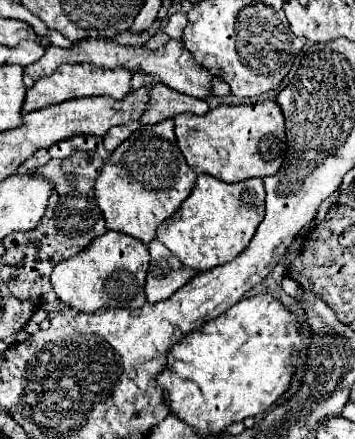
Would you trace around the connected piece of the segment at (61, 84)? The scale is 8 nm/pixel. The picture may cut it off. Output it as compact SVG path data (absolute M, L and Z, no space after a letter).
M59 65L59 69L35 81L35 85L27 91L25 103L23 103L23 113L31 113L55 103L63 103L67 99L77 99L77 97L91 97L91 95L107 95L113 99L123 99L131 91L131 77L133 73L127 69L101 69L95 65Z

